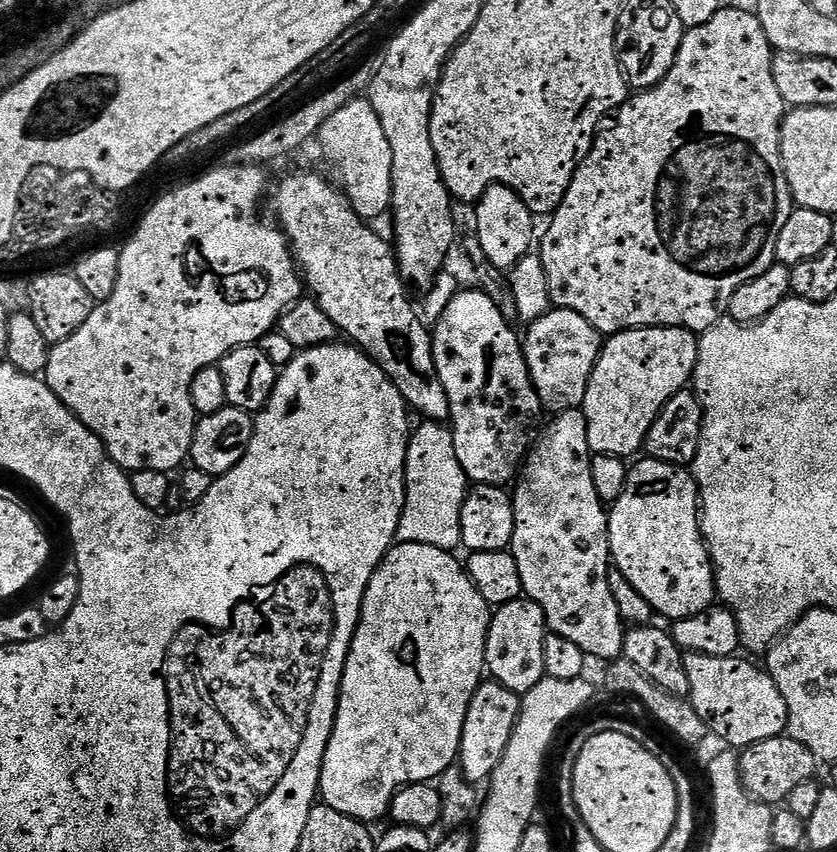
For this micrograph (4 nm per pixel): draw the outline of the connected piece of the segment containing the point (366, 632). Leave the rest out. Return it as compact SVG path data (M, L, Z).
M397 543L384 560L376 567L376 572L366 586L364 601L360 607L360 621L344 663L344 673L340 679L340 700L336 703L336 724L332 728L332 737L322 762L320 771L319 799L330 805L338 814L346 814L362 824L375 825L375 820L388 816L388 807L399 788L408 784L426 784L435 781L447 768L457 763L462 742L462 726L466 722L466 710L472 701L472 695L480 687L486 676L484 651L488 637L488 623L492 620L493 609L478 594L478 586L468 576L467 567L456 554L442 550L438 546L425 544Z

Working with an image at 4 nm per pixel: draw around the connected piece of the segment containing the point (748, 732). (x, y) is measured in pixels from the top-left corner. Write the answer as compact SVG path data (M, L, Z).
M687 653L684 657L686 666L686 678L690 678L690 690L688 696L698 710L702 722L708 724L709 733L713 737L725 740L725 745L736 750L748 748L754 742L762 742L766 738L785 735L788 726L788 711L786 710L786 698L782 698L782 690L774 682L774 678L768 675L763 667L751 664L748 660L740 660L739 655L726 658L714 658L710 654Z

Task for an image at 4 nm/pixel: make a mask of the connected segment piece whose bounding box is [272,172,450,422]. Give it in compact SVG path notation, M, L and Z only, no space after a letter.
M296 172L288 176L276 188L276 197L272 200L272 208L276 211L275 219L279 227L290 241L293 257L302 273L303 283L310 291L322 310L334 321L334 326L344 332L349 341L360 351L375 360L376 365L398 386L402 398L413 413L416 412L424 420L447 421L450 417L450 402L446 398L446 390L438 378L438 370L432 353L432 332L420 321L414 305L408 301L410 295L404 280L400 276L400 268L396 264L394 248L360 219L352 209L347 196L339 187L331 188L320 176L312 172Z

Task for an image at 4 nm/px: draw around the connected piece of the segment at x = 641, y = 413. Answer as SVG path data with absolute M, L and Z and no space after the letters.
M627 328L625 332L609 335L603 341L582 405L590 446L595 455L629 458L643 449L644 439L650 434L666 402L689 387L698 362L699 345L697 333L689 332L687 328Z

